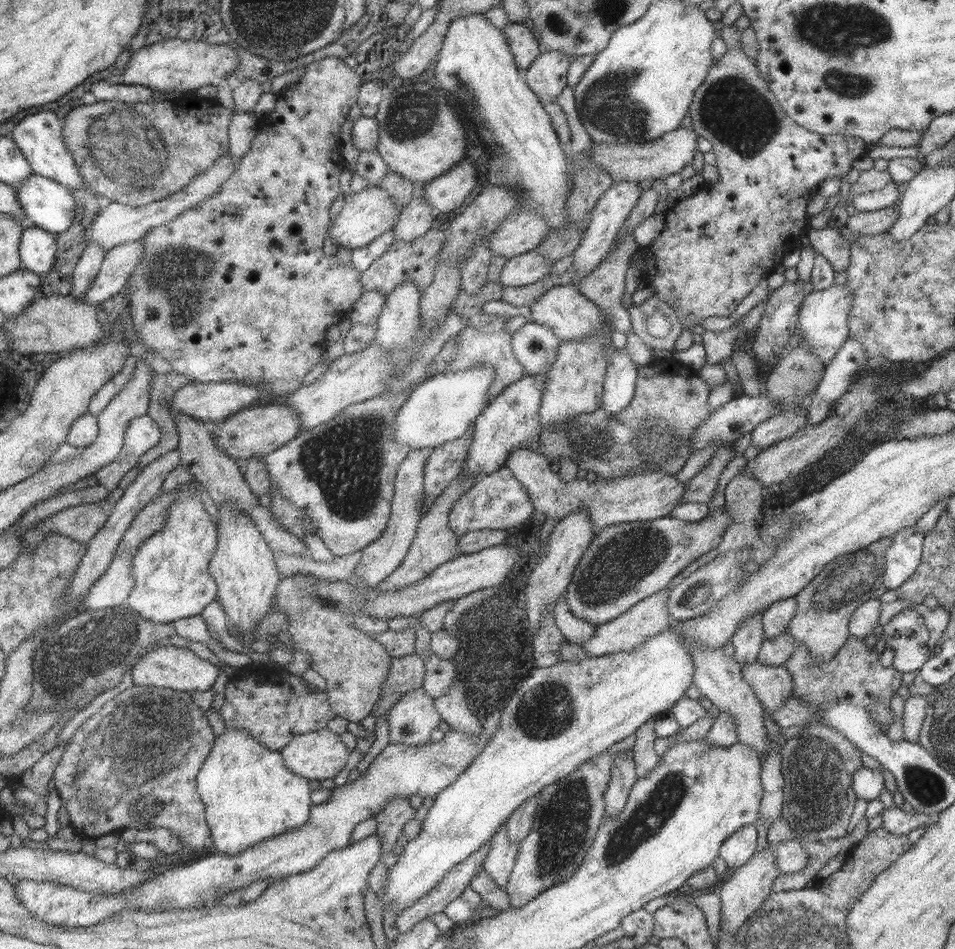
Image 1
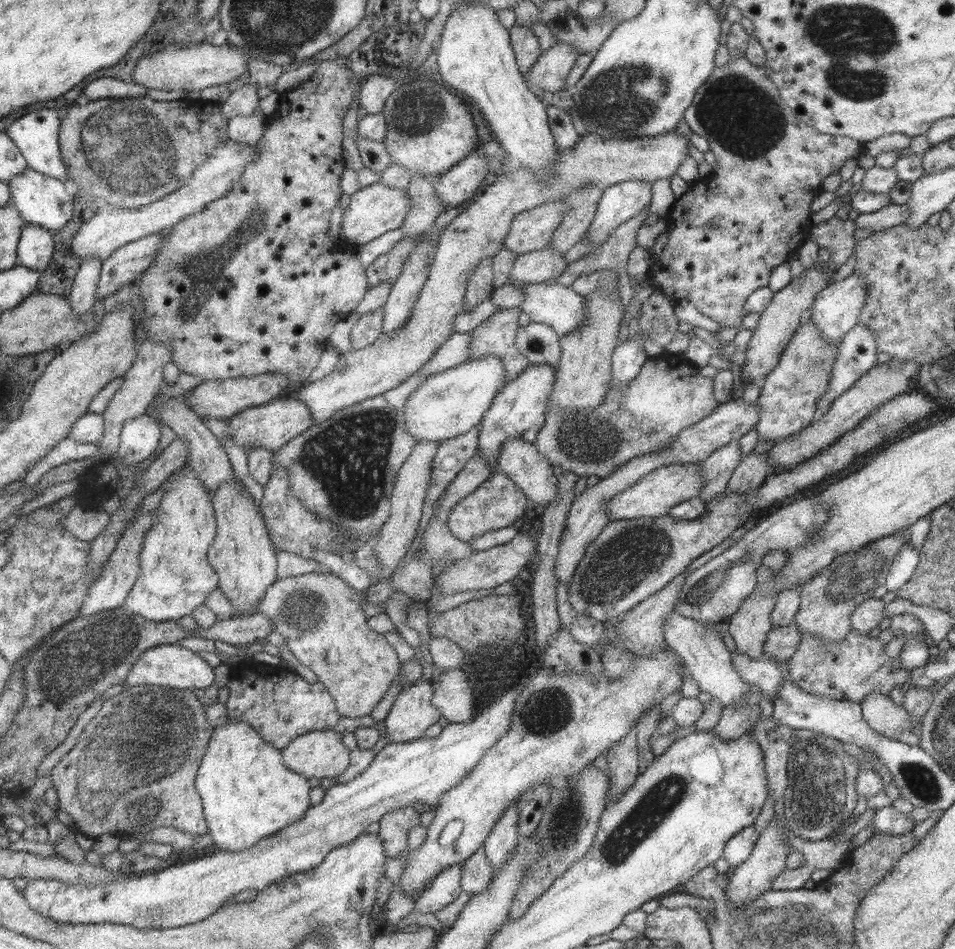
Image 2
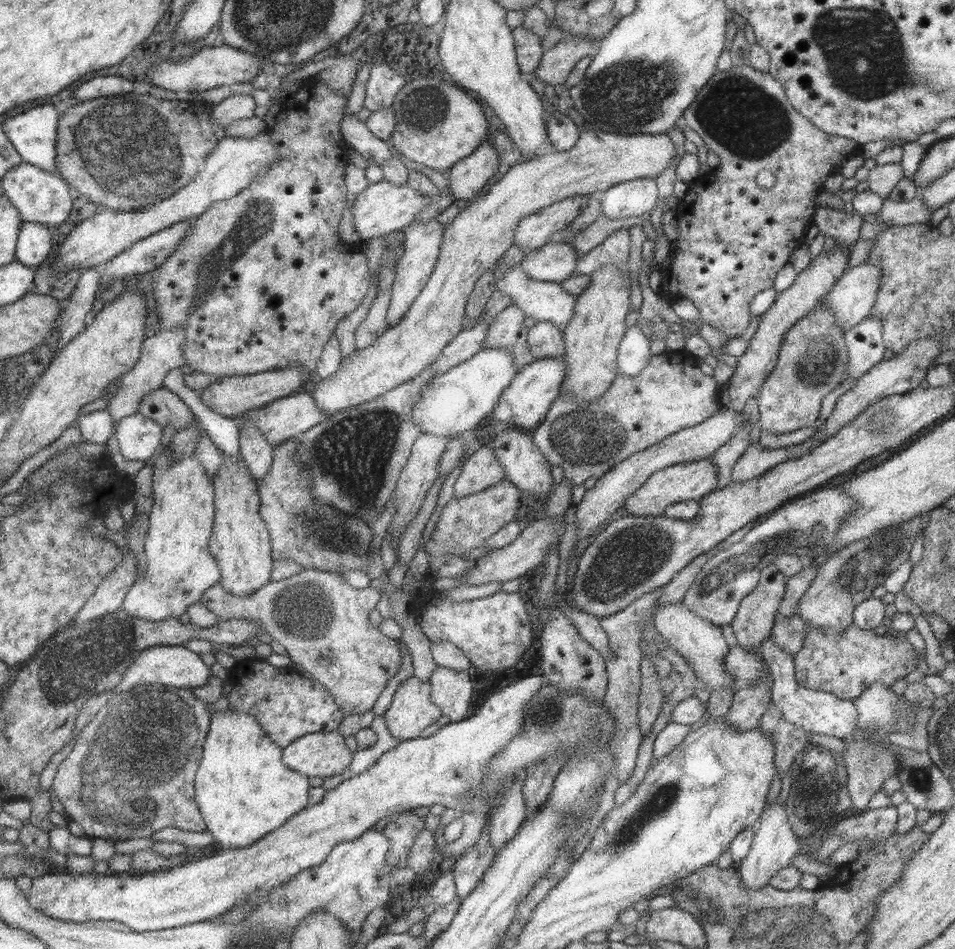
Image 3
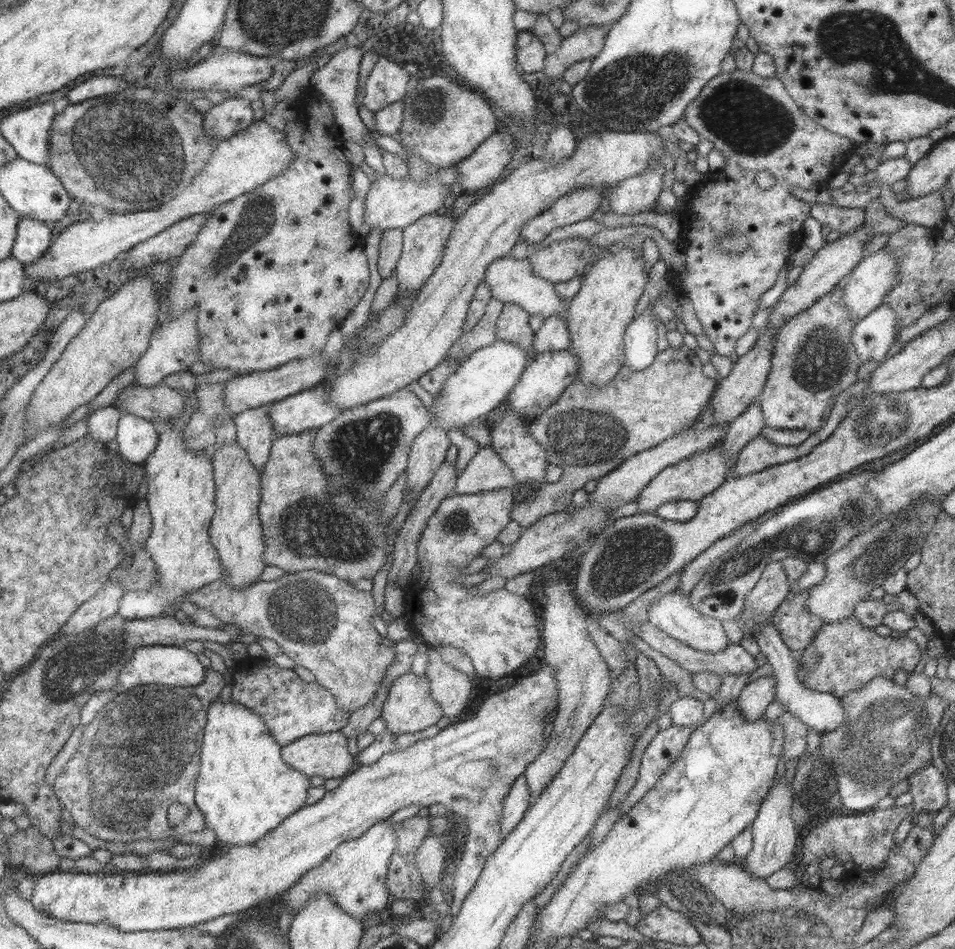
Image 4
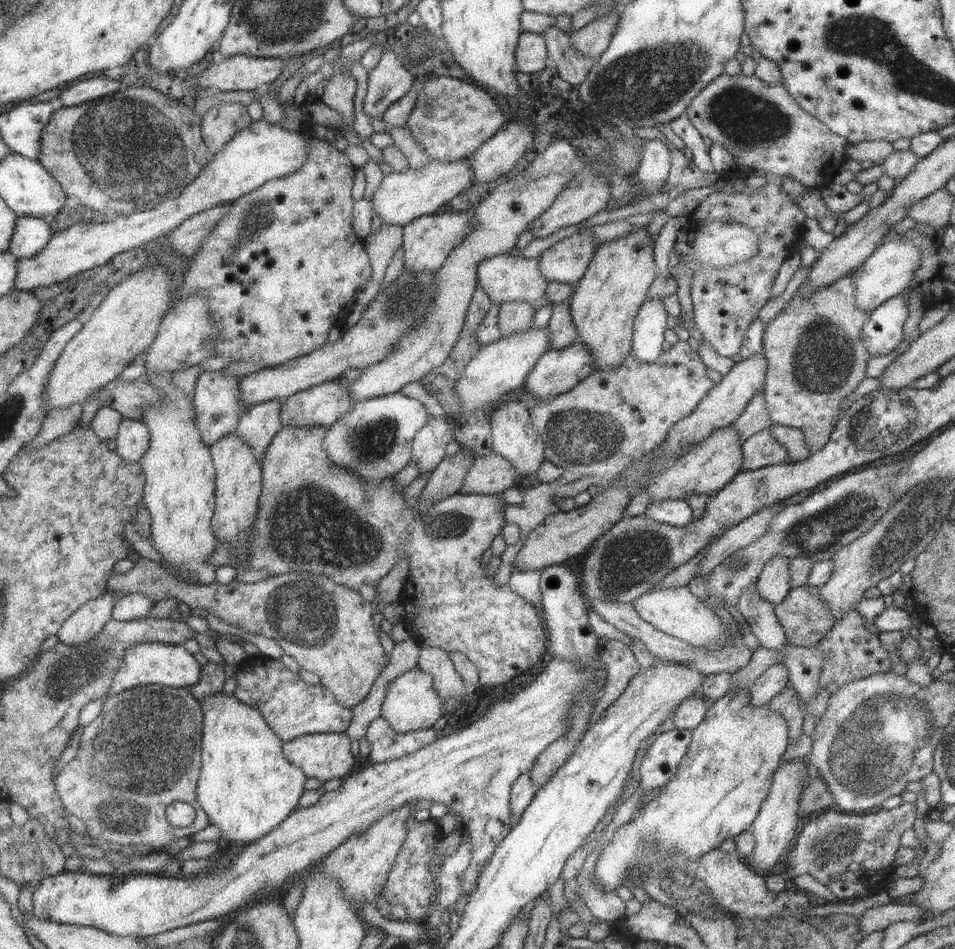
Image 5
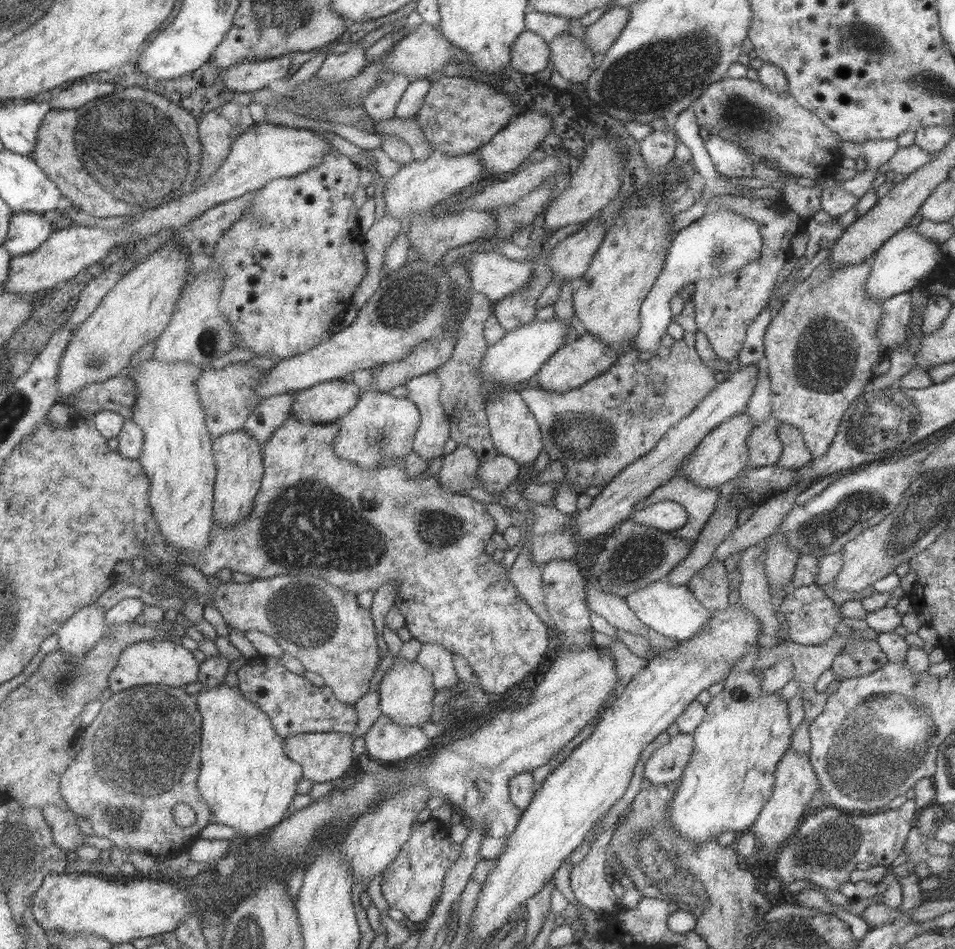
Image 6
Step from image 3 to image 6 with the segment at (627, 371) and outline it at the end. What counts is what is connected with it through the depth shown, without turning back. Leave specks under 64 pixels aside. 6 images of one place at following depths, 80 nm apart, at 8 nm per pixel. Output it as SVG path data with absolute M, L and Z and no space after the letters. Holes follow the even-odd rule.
M715 209L710 215L702 215L695 222L679 229L666 250L662 269L641 303L639 309L640 327L635 338L633 338L635 348L639 352L652 352L651 357L656 355L655 350L660 346L659 340L666 333L666 326L671 322L669 300L684 284L693 283L699 278L712 279L715 276L723 276L725 273L733 272L749 264L752 260L757 260L761 247L762 238L759 234L758 224L747 215L742 215L733 209Z

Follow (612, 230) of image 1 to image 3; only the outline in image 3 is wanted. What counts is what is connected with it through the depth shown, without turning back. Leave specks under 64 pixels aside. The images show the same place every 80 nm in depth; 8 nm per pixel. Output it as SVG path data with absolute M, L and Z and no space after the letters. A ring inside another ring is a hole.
M655 177L614 184L604 191L600 211L605 218L625 218L650 213L658 200Z

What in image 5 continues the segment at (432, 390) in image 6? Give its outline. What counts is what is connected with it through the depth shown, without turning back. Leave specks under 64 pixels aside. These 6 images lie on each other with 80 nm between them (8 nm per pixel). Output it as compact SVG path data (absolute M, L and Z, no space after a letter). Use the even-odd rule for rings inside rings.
M427 410L427 422L422 429L420 429L413 438L411 456L419 467L421 473L433 470L439 461L446 455L445 447L452 440L450 434L450 427L445 421L445 417L429 415Z

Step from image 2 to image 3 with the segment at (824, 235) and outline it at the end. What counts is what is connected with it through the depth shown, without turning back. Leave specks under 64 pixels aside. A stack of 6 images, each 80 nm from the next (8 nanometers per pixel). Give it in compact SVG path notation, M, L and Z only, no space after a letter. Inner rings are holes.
M816 206L811 219L818 230L825 234L825 238L834 238L837 245L845 245L849 249L859 237L859 228L863 222L862 216L859 213L847 213L828 206Z

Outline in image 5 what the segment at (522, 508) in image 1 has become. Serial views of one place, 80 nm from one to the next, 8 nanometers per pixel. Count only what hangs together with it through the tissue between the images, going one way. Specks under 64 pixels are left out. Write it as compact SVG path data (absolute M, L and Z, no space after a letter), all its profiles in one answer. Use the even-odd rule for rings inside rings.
M282 426L282 428L273 436L269 446L264 448L264 454L261 458L261 478L262 489L261 496L257 502L257 516L254 522L246 530L246 555L239 560L234 559L232 548L223 540L216 540L214 549L209 553L206 562L213 568L220 566L232 566L236 570L255 569L266 570L269 574L278 575L293 572L307 572L315 575L326 576L335 584L341 584L347 588L359 589L361 584L369 584L372 587L385 576L392 568L406 556L408 562L408 575L404 582L404 588L399 594L398 602L404 608L403 623L409 636L414 637L420 644L433 648L439 648L447 653L459 652L464 654L478 672L478 684L481 686L499 686L505 682L509 682L515 678L517 674L521 674L523 670L531 668L537 660L541 660L541 656L546 650L546 630L541 626L541 620L537 615L535 607L525 599L515 594L508 586L493 584L493 575L486 575L487 564L481 563L481 554L486 548L490 548L491 541L497 533L501 532L504 525L503 508L505 503L500 498L501 494L483 495L478 493L461 493L457 492L447 497L441 498L427 508L427 512L423 512L423 516L419 516L413 508L404 505L402 492L403 489L396 489L394 485L394 476L386 476L381 479L378 485L372 485L357 476L352 470L343 470L333 466L324 448L321 447L321 441L327 433L327 427L321 426L303 426L303 428L293 428L293 426Z

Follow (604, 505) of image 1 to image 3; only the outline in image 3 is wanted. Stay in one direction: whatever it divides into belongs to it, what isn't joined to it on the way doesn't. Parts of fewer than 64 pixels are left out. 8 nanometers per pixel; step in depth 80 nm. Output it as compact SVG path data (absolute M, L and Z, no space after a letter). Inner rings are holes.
M513 428L513 430L507 430L507 432L493 436L489 446L493 449L499 464L503 467L506 479L512 482L519 491L537 494L544 499L547 497L549 487L555 484L550 475L552 465L546 461L541 451L533 445L532 438L525 436L521 430ZM710 457L672 464L653 472L645 481L645 484L642 484L641 488L637 488L637 491L633 493L633 497L629 497L621 505L621 508L625 510L626 515L631 514L631 516L663 515L663 510L669 504L689 500L699 502L705 494L712 492L716 488L717 475L716 466Z

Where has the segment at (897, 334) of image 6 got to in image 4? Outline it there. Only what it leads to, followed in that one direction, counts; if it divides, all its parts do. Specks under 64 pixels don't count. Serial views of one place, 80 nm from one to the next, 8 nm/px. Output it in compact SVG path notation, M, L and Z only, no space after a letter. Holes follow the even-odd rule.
M881 303L855 323L850 341L856 348L859 366L867 361L883 361L886 358L887 350L896 338L894 326L897 319L894 310Z

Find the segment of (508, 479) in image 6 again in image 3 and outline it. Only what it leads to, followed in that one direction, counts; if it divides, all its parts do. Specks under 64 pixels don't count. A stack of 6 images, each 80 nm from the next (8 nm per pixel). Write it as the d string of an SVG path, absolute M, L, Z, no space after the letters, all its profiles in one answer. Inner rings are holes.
M482 444L481 448L472 452L461 465L461 472L454 483L453 498L480 492L496 482L501 482L504 478L506 478L505 471L493 449L489 444Z

